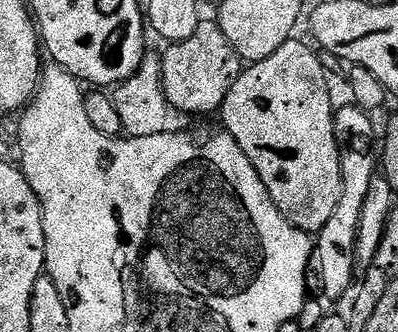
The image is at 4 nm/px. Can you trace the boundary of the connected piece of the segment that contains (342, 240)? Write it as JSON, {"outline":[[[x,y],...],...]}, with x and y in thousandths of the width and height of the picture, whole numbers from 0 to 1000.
{"outline":[[[894,319],[849,322],[837,343],[842,440],[852,440],[857,593],[852,620],[842,620],[842,645],[822,657],[822,681],[812,681],[791,711],[791,831],[796,819],[799,837],[807,840],[809,873],[837,904],[852,901],[877,864],[879,870],[889,864],[887,807],[892,810],[902,645],[912,645],[912,608],[922,596],[922,572],[932,572],[937,533],[952,518],[942,434],[937,446],[935,355],[940,352],[925,334]]]}

